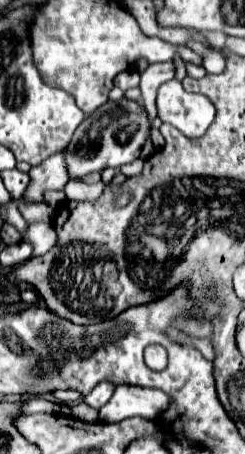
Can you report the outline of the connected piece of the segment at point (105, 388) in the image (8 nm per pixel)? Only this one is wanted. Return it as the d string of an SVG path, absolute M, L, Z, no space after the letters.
M100 382L100 384L96 384L96 388L88 396L83 398L84 402L99 410L110 400L112 394L114 394L114 388L116 388L116 384L112 384L112 382Z

